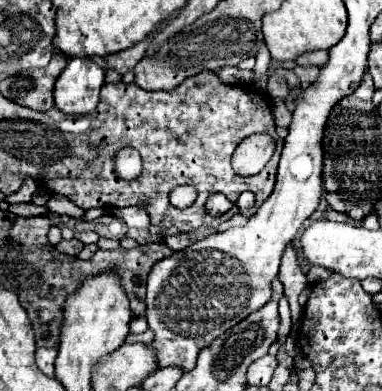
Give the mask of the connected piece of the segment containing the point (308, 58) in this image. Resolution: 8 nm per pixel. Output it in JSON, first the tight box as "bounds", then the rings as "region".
{"bounds":[296,50,328,66],"region":[[[324,50],[306,52],[306,54],[296,58],[296,64],[298,66],[322,66],[322,64],[326,64],[326,58],[328,58],[328,54]]]}

